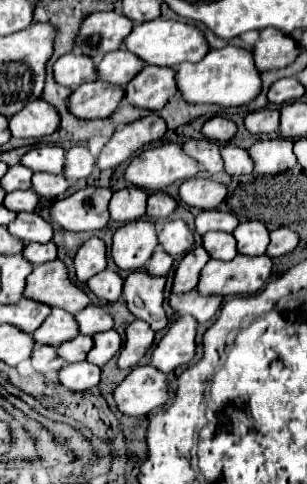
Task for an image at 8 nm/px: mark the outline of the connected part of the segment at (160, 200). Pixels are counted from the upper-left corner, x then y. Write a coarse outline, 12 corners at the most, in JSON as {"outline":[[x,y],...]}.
{"outline":[[164,192],[148,198],[150,218],[168,218],[176,208]]}

